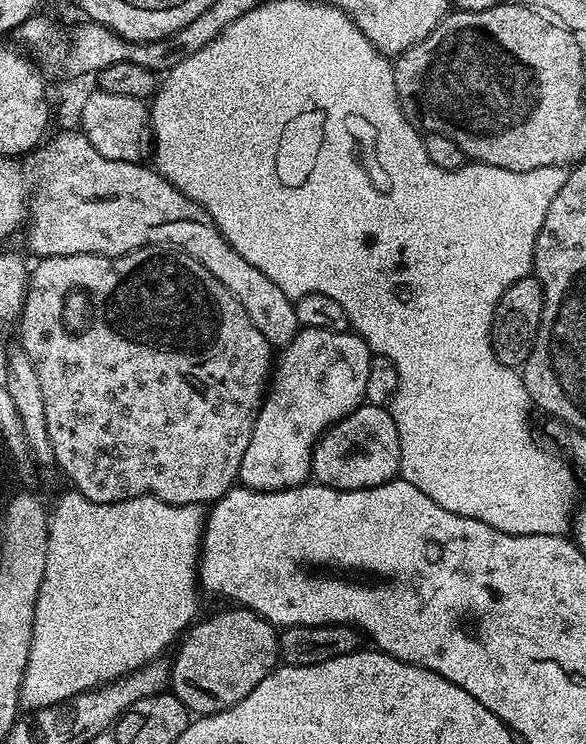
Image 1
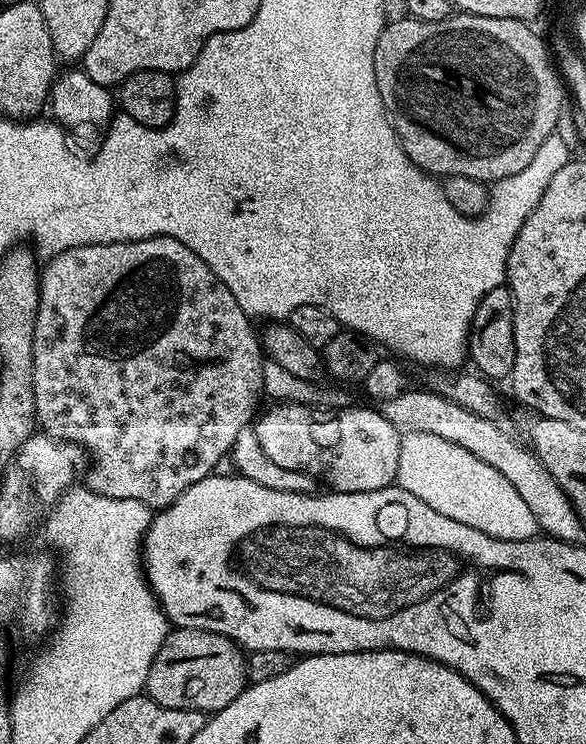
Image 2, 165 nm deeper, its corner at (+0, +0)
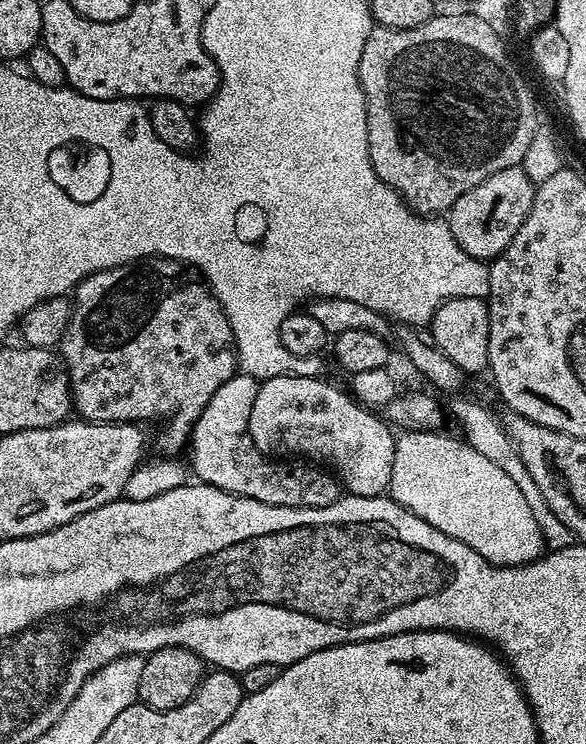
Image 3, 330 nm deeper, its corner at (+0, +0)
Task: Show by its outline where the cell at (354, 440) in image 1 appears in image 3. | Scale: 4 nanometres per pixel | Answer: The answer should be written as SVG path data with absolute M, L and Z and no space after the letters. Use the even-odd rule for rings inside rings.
M317 376L274 377L261 383L258 398L250 410L248 433L256 449L269 458L303 458L331 470L353 496L378 496L388 492L392 477L396 436L393 429L375 411L364 407L347 391L327 384Z

